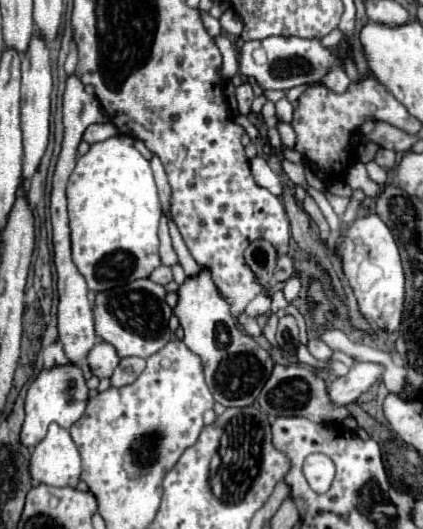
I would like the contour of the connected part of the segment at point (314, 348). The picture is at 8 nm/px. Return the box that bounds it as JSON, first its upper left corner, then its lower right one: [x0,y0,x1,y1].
[307,338,333,360]

